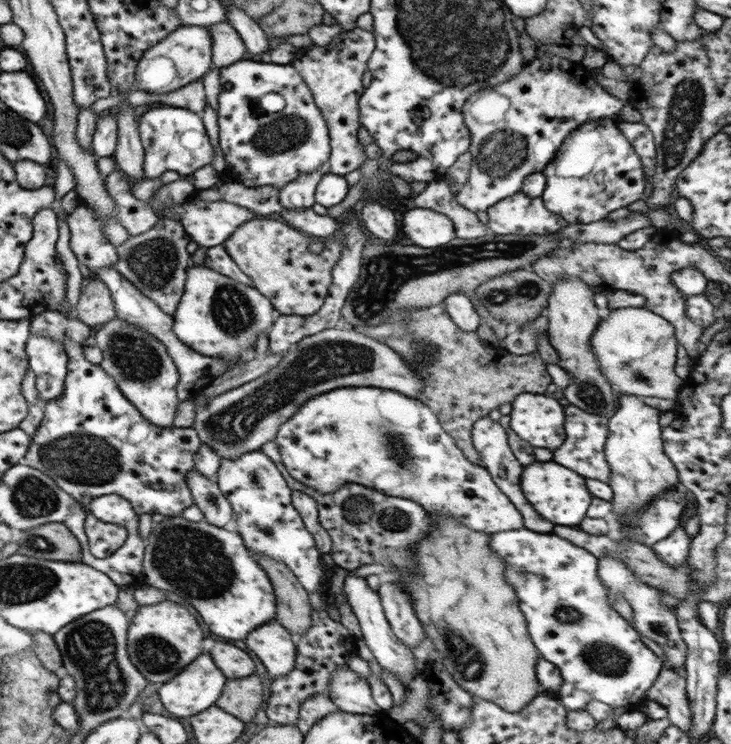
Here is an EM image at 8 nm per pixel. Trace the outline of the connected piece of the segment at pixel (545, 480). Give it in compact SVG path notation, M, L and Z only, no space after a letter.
M552 460L536 461L536 464L530 464L524 468L522 492L542 518L560 526L578 526L592 502L592 496L584 484L584 478Z

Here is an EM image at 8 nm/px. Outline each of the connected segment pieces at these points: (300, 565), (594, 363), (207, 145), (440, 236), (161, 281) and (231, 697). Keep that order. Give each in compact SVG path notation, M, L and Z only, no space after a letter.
M260 451L236 459L221 458L216 481L238 515L237 533L248 550L286 564L308 592L317 590L321 594L330 588L321 561L322 554L316 548L313 536L306 530L300 513L291 503L292 490L272 459Z
M572 276L560 279L553 285L552 293L548 297L548 307L544 311L549 321L546 333L547 339L558 351L558 365L572 377L569 386L562 390L569 404L584 412L596 413L610 419L616 412L618 398L614 388L599 371L598 361L591 351L591 336L601 321L598 308L594 304L594 295L591 286L581 278Z
M154 105L138 119L137 129L145 150L142 170L148 179L159 178L167 171L189 177L200 168L210 165L214 158L214 148L209 141L201 115L186 108Z
M412 208L400 224L401 233L416 247L446 246L456 237L454 223L448 216L426 208Z
M159 218L148 232L130 236L128 241L115 248L119 259L114 268L144 296L153 300L162 312L172 316L182 298L186 271L191 265L191 255L187 250L191 241L183 229L183 224L178 220Z
M252 674L242 680L228 680L218 700L218 708L224 708L228 714L249 723L256 717L262 697L262 682L258 676Z

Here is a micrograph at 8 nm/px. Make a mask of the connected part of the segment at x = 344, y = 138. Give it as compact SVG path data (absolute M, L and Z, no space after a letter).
M353 28L335 36L326 46L312 44L309 48L293 49L295 55L289 62L308 85L316 106L326 121L331 153L328 165L330 173L344 177L359 170L367 156L364 146L358 141L359 98L364 92L362 74L366 72L367 60L375 47L372 32Z

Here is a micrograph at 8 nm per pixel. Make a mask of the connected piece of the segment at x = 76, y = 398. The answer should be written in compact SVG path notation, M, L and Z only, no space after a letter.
M65 340L68 355L64 390L58 398L43 403L44 418L31 436L28 452L22 463L53 477L64 492L71 493L85 507L99 496L116 493L131 502L136 514L158 513L180 517L193 504L187 483L188 471L195 468L194 456L202 442L194 427L162 428L148 422L140 411L120 392L114 378L102 365L90 363L82 353L83 344Z

